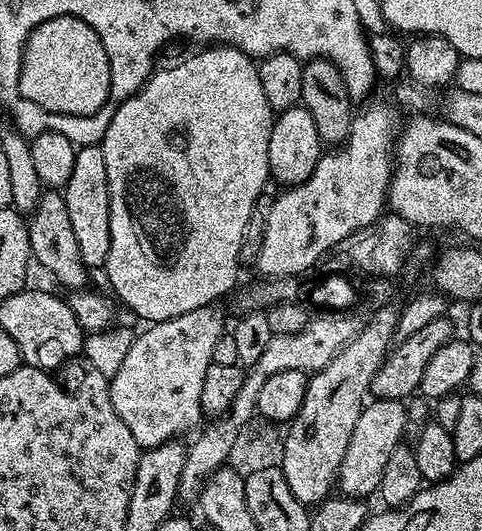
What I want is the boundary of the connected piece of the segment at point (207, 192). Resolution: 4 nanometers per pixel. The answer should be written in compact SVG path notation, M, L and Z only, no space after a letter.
M212 44L197 50L200 50L197 54L190 55L185 62L180 62L169 70L157 69L137 94L119 103L116 110L111 111L112 119L106 128L104 141L100 143L102 156L106 156L106 180L110 188L110 252L102 270L103 273L108 273L108 282L112 285L113 292L138 317L145 318L145 323L148 324L170 320L174 316L194 312L194 308L219 303L223 294L228 294L233 289L232 294L237 289L236 269L241 269L242 266L240 249L246 224L250 221L252 210L257 209L259 202L256 201L259 200L264 185L270 182L268 149L274 111L266 100L266 92L262 92L257 63L233 46Z

